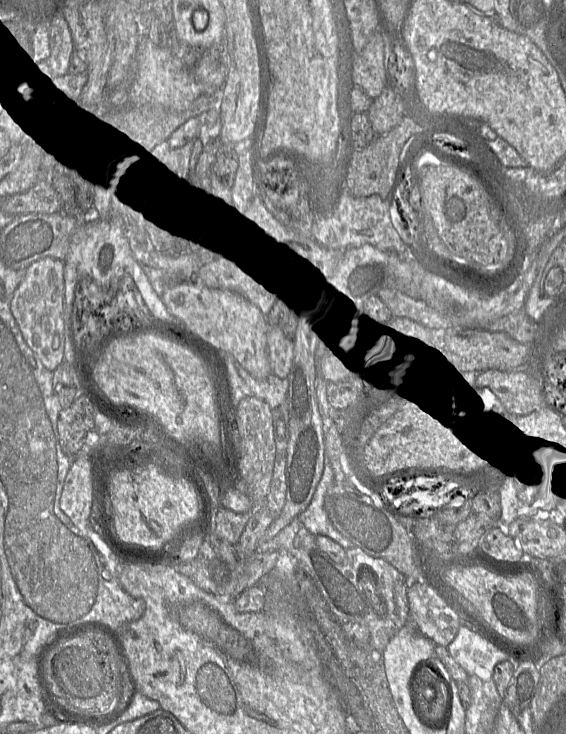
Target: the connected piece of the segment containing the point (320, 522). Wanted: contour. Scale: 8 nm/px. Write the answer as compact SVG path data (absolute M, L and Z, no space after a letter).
M325 456L322 478L316 488L310 504L305 511L299 514L298 519L313 535L327 536L340 544L343 548L350 549L354 547L353 543L334 527L324 508L325 495L327 490L333 484L333 481L333 468Z

